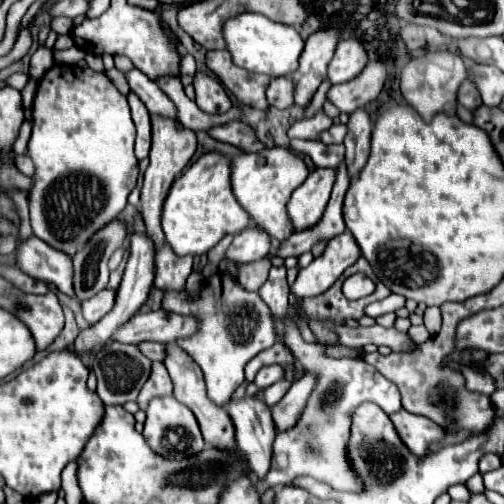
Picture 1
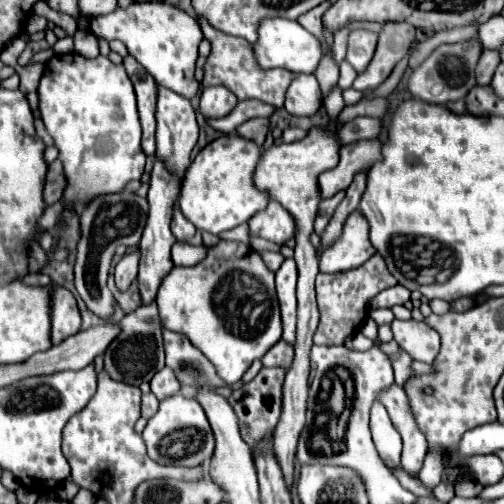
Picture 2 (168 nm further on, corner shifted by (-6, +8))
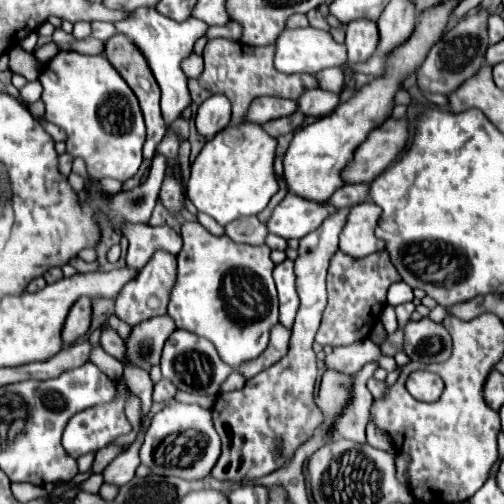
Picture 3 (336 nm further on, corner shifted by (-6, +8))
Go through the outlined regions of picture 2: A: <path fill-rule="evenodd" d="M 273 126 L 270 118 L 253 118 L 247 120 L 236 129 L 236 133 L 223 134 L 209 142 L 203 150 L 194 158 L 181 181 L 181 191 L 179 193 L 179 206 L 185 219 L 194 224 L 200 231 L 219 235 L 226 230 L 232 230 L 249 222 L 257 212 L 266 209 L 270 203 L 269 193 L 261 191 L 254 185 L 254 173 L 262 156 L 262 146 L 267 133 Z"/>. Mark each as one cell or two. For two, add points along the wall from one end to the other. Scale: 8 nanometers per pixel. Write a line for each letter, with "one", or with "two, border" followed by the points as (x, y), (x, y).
A: two, border (235, 133), (252, 139), (260, 147)

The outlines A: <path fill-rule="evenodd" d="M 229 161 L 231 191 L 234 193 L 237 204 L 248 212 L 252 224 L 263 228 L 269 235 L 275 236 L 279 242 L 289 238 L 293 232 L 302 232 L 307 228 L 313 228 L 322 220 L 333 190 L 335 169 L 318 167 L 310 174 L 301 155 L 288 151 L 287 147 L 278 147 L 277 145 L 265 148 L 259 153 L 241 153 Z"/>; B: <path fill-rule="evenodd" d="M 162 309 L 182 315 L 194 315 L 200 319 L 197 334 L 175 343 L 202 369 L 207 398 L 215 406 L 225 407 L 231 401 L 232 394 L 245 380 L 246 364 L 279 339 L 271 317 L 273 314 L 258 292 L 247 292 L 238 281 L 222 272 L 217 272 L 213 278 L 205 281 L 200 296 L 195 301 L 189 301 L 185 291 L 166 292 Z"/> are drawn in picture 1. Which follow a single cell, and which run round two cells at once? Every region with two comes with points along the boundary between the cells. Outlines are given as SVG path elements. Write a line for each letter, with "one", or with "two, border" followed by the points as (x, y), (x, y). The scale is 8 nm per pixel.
A: two, border (309, 173), (291, 192), (286, 203), (286, 213), (293, 231)
B: one

